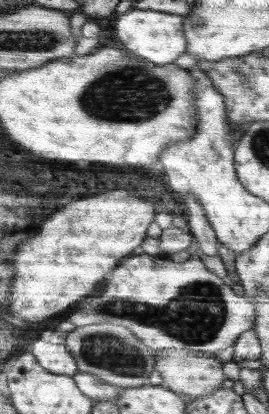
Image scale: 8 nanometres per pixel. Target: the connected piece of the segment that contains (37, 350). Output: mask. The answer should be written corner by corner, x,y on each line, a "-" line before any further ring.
37,338
33,340
29,347
30,352
46,368
46,371
71,377
74,377
75,373
78,373
75,359
73,359
64,343
53,344

